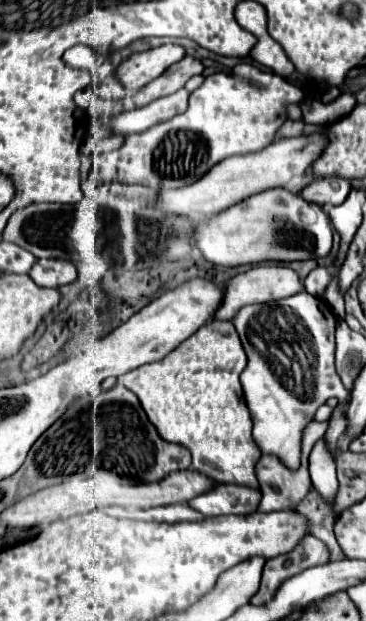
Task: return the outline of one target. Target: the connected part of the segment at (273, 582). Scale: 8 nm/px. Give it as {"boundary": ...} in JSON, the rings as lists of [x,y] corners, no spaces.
{"boundary":[[[305,535],[303,541],[299,541],[299,545],[291,553],[267,559],[263,577],[261,577],[261,587],[251,597],[251,603],[263,605],[263,603],[271,601],[275,591],[279,589],[279,585],[285,579],[293,577],[295,573],[301,573],[307,567],[323,565],[323,563],[327,563],[327,559],[329,559],[329,551],[327,551],[325,543],[319,541],[317,537]]]}

